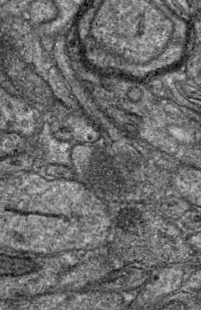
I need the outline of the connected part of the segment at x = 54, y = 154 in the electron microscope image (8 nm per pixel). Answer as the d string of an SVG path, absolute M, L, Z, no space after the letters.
M44 121L36 133L36 146L42 149L43 163L72 169L71 150L75 142L58 140L53 136L50 126L50 121Z

